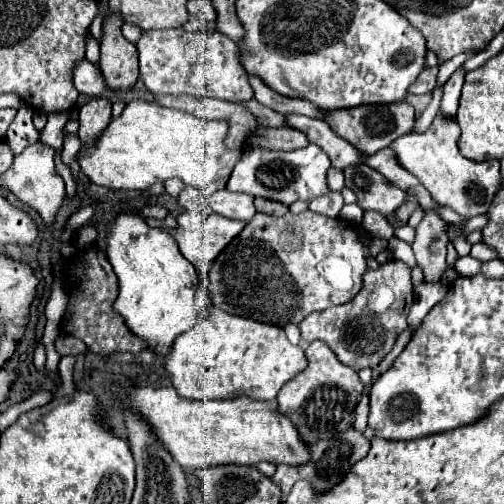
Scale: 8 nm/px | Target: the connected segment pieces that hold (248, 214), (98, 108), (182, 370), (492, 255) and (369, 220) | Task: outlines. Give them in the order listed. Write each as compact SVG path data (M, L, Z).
M227 189L213 193L209 205L211 205L213 213L223 215L223 217L229 217L229 219L239 219L239 221L243 221L243 223L251 221L253 215L257 213L251 195L231 193L231 191L227 191Z
M95 97L89 103L85 103L79 111L79 139L85 149L93 147L99 133L107 127L111 121L111 101L107 97Z
M207 307L199 313L197 323L181 333L173 349L165 361L165 371L169 373L175 391L185 399L197 399L197 401L213 401L213 399L229 399L229 397L255 397L255 399L275 399L283 383L299 375L307 367L305 353L301 347L293 347L285 331L281 327L271 327L265 323L257 323L245 317L223 313L219 307Z
M477 243L471 249L471 257L477 261L491 261L491 259L497 259L497 251L485 243Z
M365 211L361 225L365 227L365 231L371 231L373 235L377 235L377 237L381 237L381 239L391 239L391 237L393 237L393 227L391 227L389 221L387 221L381 213L377 213L377 211Z

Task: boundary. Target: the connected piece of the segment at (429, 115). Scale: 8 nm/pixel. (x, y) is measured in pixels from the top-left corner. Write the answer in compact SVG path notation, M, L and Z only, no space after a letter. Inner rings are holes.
M443 86L433 91L431 102L427 104L426 109L416 118L411 131L425 132L430 127L439 111L442 95Z

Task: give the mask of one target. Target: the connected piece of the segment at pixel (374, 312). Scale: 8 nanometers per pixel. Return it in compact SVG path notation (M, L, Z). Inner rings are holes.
M389 261L381 265L379 269L369 269L363 277L363 289L351 303L343 303L339 307L331 307L327 311L319 311L319 315L309 315L299 327L301 327L301 339L311 343L311 341L325 341L333 353L339 357L341 363L347 363L347 367L359 371L359 369L373 369L379 365L379 361L393 349L395 339L399 337L401 331L407 329L407 313L409 307L413 305L413 283L411 283L411 269L403 261Z

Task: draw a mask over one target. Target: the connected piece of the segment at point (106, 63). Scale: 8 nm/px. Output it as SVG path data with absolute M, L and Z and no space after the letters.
M117 13L103 21L99 69L111 89L127 91L139 77L139 59L135 45L123 37L121 25L123 17Z

